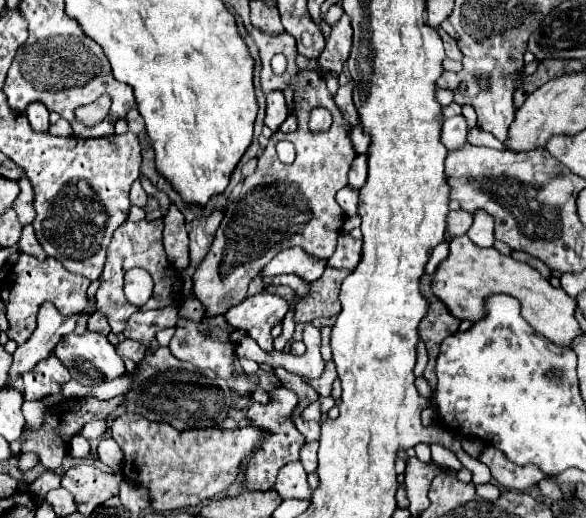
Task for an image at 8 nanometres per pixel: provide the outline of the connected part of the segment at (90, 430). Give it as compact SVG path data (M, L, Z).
M89 421L85 427L83 427L83 437L87 439L99 439L103 437L103 433L107 431L107 423L105 421Z

